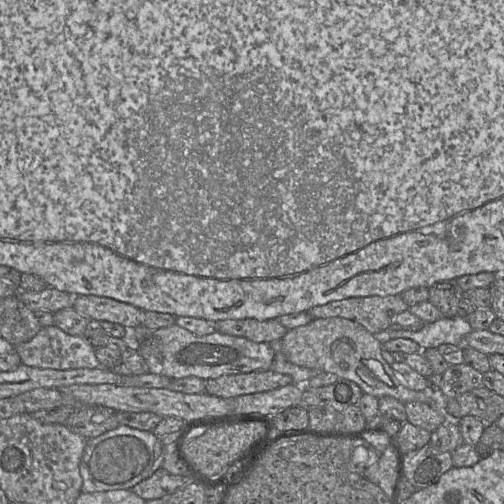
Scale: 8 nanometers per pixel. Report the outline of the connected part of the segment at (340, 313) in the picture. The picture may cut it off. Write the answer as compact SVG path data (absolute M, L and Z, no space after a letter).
M401 295L351 297L316 306L308 312L314 319L341 317L357 322L371 334L389 329L393 318L408 310Z

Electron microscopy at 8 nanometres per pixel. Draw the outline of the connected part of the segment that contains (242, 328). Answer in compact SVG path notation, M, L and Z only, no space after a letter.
M247 318L217 321L216 331L232 336L244 337L256 343L270 343L279 342L288 330L278 319L259 321Z

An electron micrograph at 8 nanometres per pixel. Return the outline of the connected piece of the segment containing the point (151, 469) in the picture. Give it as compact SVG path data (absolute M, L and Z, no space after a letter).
M126 425L87 440L79 464L83 479L82 493L132 489L162 468L165 446L152 431L142 431Z

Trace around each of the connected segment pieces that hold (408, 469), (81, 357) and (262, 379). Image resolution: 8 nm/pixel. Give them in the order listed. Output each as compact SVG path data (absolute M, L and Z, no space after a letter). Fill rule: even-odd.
M430 443L407 453L403 461L403 473L410 487L410 496L436 483L452 467L452 453L440 451Z
M55 325L43 327L30 341L15 347L21 364L54 370L100 366L95 348L82 336L71 336Z
M272 369L224 375L206 380L205 393L227 399L241 395L270 391L291 384L289 375L281 374Z

